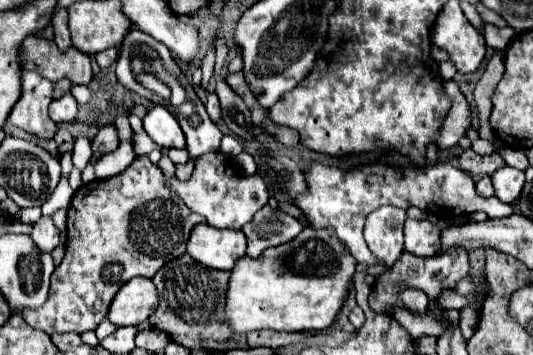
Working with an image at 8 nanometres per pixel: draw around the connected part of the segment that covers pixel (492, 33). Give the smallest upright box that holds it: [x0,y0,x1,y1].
[483,24,517,51]

